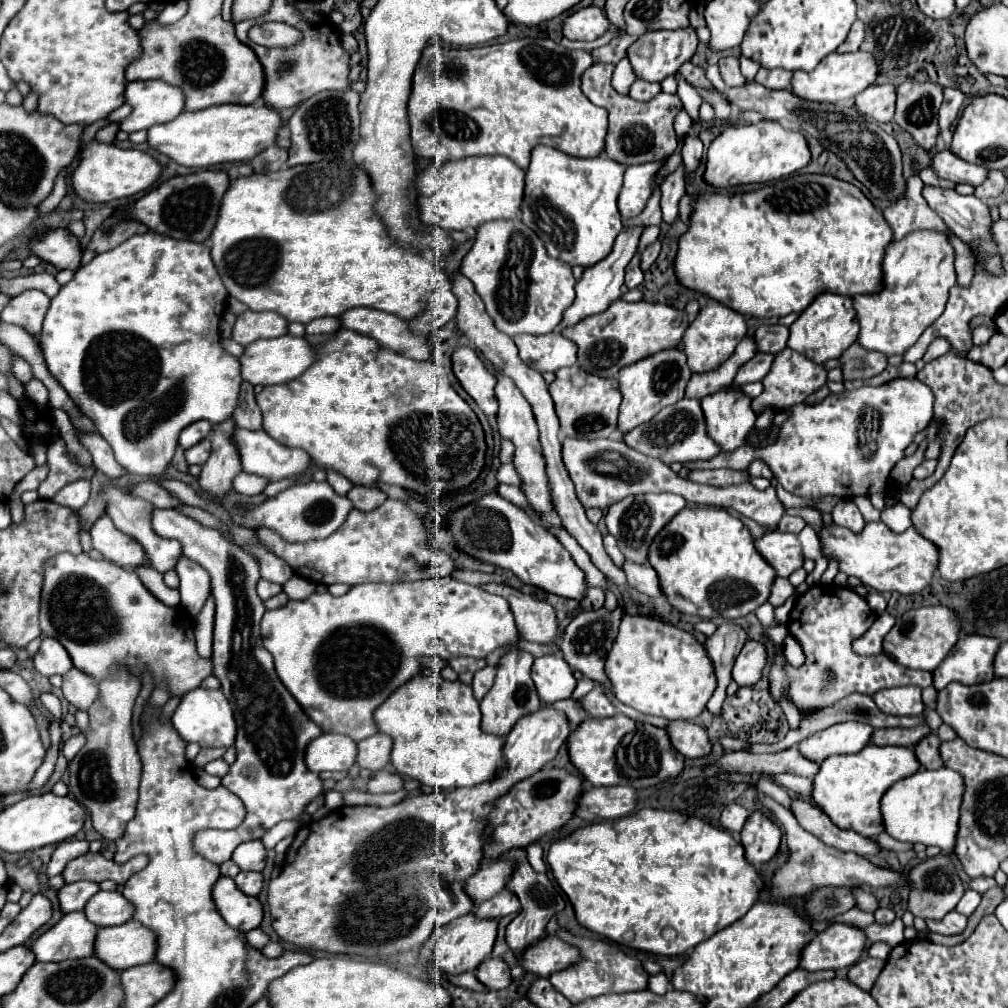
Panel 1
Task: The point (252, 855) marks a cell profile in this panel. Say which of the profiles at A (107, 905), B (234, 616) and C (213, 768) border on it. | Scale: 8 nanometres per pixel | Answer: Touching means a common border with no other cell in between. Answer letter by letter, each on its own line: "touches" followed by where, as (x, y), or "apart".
A: apart
B: touches (242, 843)
C: apart

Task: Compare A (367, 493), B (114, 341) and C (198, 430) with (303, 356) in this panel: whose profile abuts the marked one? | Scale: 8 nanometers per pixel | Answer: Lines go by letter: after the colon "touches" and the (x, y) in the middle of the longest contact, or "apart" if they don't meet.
A: apart
B: touches (240, 370)
C: apart

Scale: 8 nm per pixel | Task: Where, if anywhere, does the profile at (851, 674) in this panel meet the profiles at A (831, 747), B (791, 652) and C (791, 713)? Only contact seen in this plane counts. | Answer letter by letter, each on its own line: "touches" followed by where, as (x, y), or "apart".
A: apart
B: touches (801, 649)
C: touches (793, 705)

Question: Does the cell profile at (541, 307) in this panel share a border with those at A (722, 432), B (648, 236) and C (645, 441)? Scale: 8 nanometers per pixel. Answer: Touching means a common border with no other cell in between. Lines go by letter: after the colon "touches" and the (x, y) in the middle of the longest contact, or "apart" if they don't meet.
A: apart
B: apart
C: apart

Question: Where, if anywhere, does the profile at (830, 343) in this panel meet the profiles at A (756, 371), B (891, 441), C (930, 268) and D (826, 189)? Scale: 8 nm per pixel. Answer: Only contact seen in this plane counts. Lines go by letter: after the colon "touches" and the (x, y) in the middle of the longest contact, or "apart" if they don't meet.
A: apart
B: apart
C: touches (855, 318)
D: touches (823, 293)

